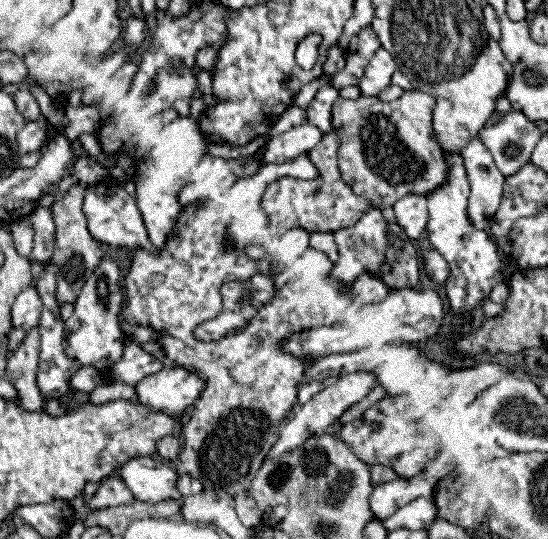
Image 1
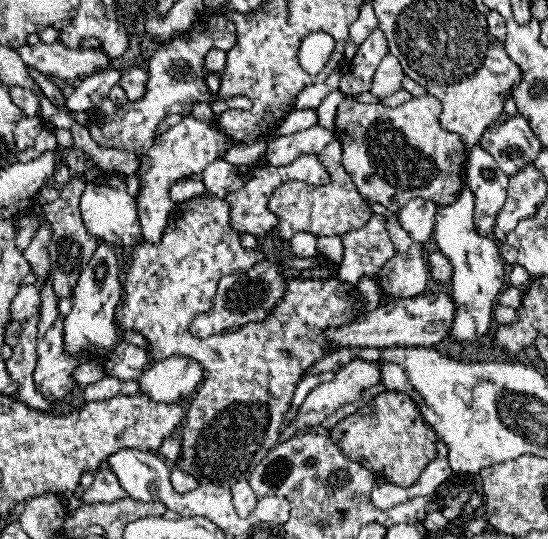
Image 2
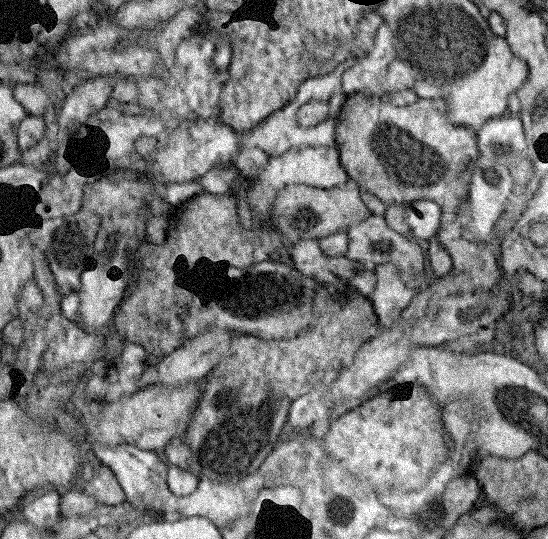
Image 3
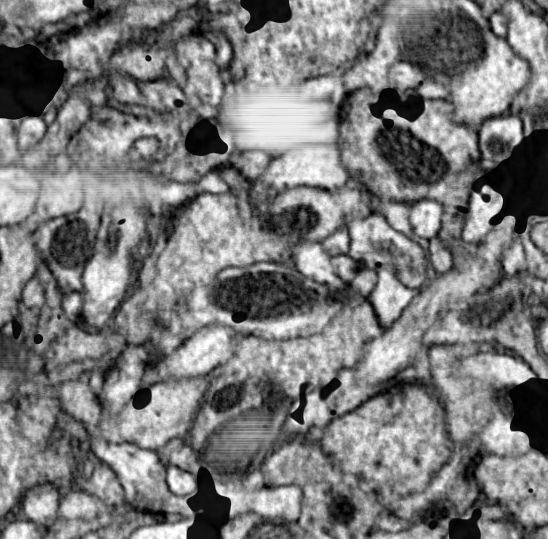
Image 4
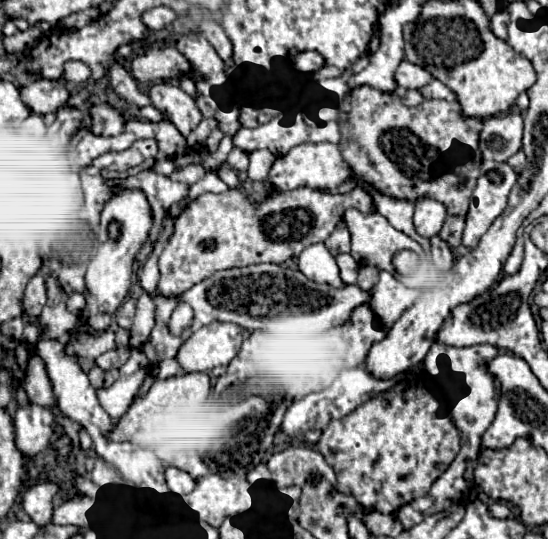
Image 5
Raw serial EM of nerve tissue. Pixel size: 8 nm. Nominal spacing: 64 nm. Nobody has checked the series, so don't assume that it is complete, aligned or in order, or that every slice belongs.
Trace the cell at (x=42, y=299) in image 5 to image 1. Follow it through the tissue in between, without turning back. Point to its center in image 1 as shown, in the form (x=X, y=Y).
(x=26, y=310)

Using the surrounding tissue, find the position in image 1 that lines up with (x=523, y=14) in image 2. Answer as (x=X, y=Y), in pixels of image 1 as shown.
(x=519, y=10)

